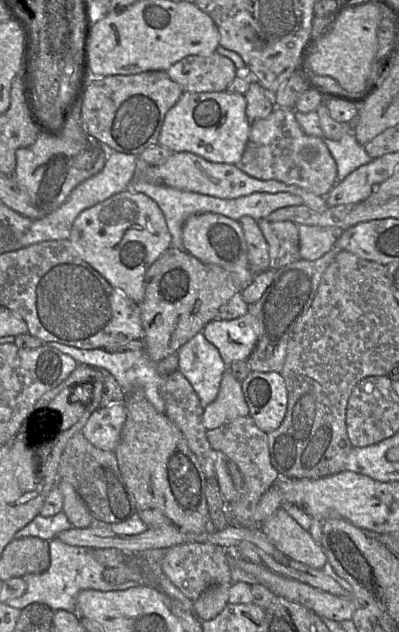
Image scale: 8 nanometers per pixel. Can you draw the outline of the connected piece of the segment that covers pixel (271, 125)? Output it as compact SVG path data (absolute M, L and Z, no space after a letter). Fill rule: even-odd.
M276 107L266 118L251 122L244 153L235 165L249 176L259 180L273 179L288 185L296 185L323 197L337 182L337 165L328 147L321 138L308 135L301 129L294 109Z

